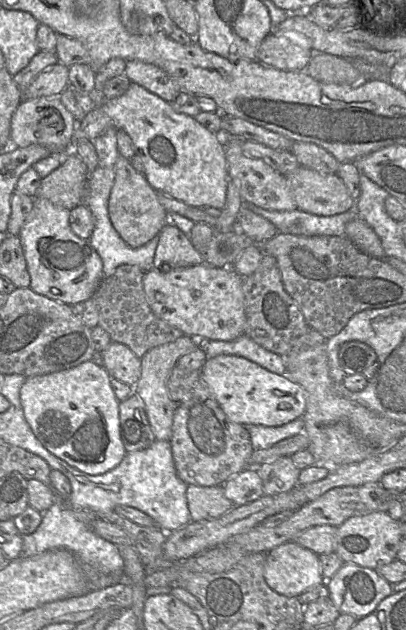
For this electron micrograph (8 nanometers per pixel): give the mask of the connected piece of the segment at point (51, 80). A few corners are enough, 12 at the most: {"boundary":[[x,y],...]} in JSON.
{"boundary":[[58,62],[22,90],[22,101],[60,96],[69,67]]}

